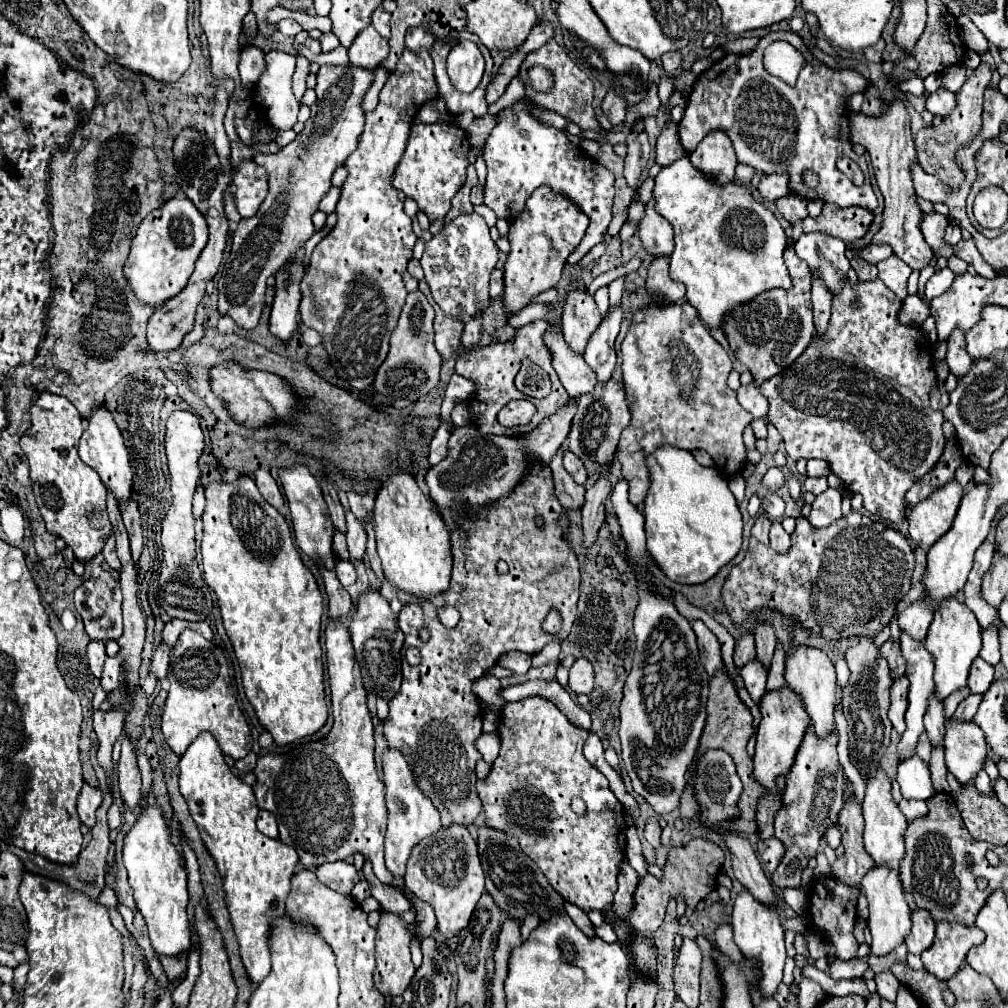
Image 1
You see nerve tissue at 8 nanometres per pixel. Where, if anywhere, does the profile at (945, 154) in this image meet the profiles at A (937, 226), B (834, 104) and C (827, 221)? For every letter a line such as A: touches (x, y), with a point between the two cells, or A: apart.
A: apart
B: apart
C: apart

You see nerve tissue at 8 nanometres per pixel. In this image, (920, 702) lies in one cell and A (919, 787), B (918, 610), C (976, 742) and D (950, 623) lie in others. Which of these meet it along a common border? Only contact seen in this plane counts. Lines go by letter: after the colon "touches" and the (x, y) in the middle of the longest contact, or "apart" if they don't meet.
A: touches (908, 758)
B: touches (912, 638)
C: apart
D: touches (933, 665)

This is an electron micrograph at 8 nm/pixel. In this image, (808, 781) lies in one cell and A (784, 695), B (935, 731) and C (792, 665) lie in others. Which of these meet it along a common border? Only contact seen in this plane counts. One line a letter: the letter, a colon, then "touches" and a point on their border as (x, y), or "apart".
A: touches (796, 752)
B: apart
C: touches (817, 735)

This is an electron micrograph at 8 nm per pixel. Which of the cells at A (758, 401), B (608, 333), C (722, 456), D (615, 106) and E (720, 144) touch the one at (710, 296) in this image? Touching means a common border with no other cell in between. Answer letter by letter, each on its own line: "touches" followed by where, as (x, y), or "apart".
A: apart
B: apart
C: touches (695, 308)
D: apart
E: touches (706, 175)

